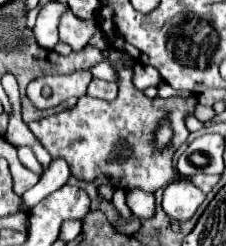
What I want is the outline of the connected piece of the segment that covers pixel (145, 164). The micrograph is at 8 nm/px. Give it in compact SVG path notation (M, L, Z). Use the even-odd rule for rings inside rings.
M110 50L110 64L116 68L118 72L118 96L112 100L112 102L106 102L106 100L96 100L96 98L80 98L78 104L70 110L64 110L60 114L54 114L54 116L46 116L38 122L30 122L28 128L36 134L36 138L42 142L42 146L50 152L52 158L64 158L70 166L70 172L74 178L78 180L84 180L84 182L92 182L96 188L100 188L102 184L108 184L112 186L114 190L134 190L134 188L140 188L144 192L150 192L154 194L156 190L168 186L170 182L178 182L178 180L188 180L188 176L180 174L174 166L172 166L172 156L174 152L180 148L180 144L186 142L188 138L188 128L184 124L184 116L186 112L194 112L194 106L196 106L196 100L194 98L146 98L140 90L134 88L132 84L132 66L134 66L134 60L124 54L124 52L116 52L116 50ZM162 120L170 120L170 128L172 128L172 140L170 144L164 148L164 150L158 150L154 146L154 132L158 130L160 122Z

